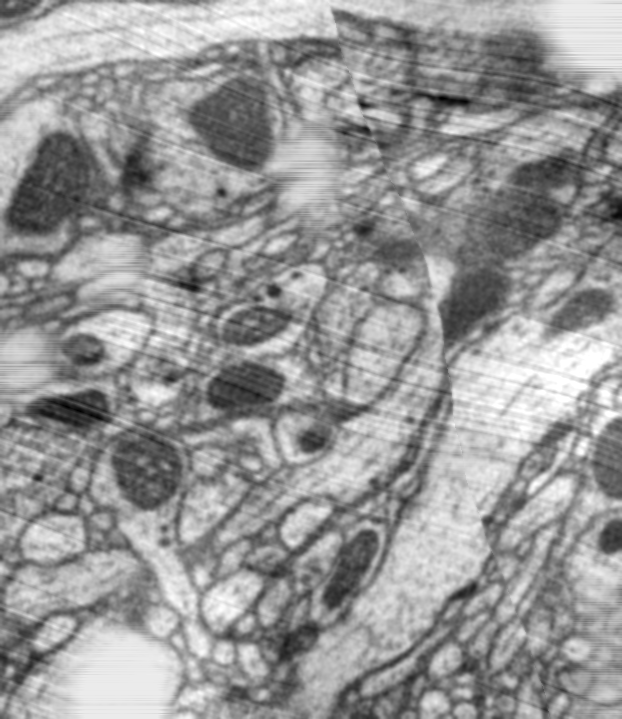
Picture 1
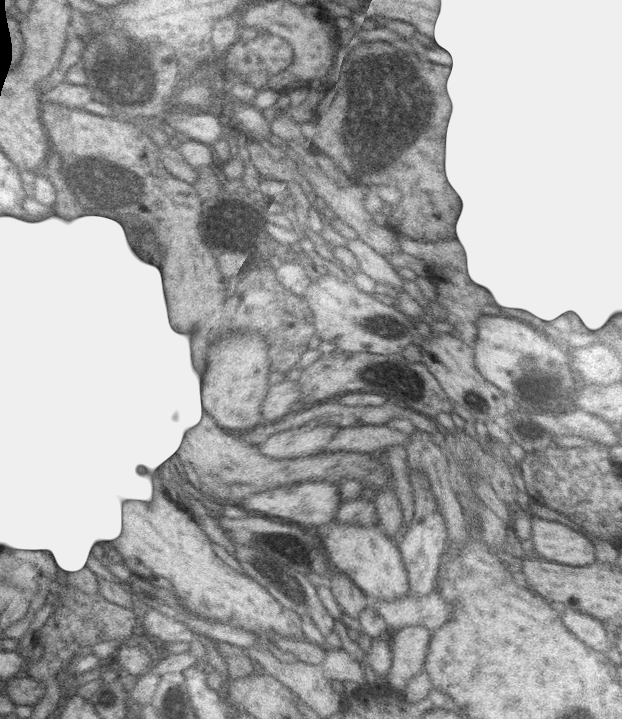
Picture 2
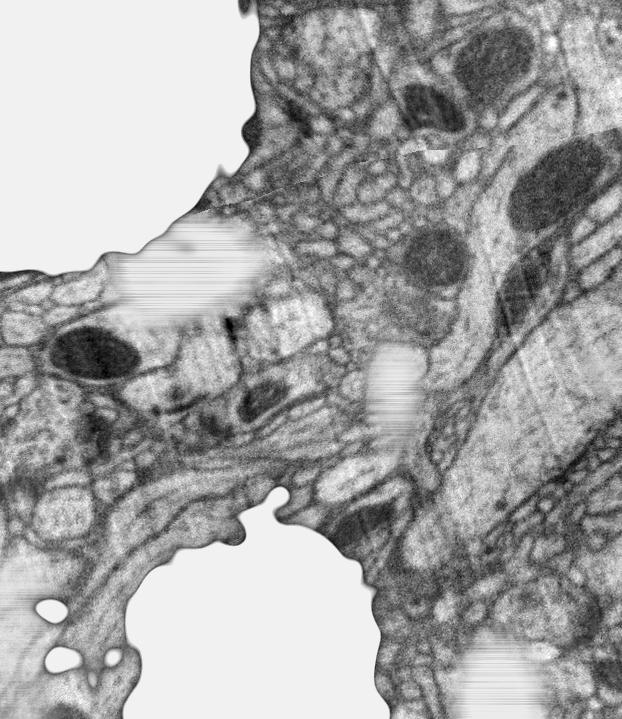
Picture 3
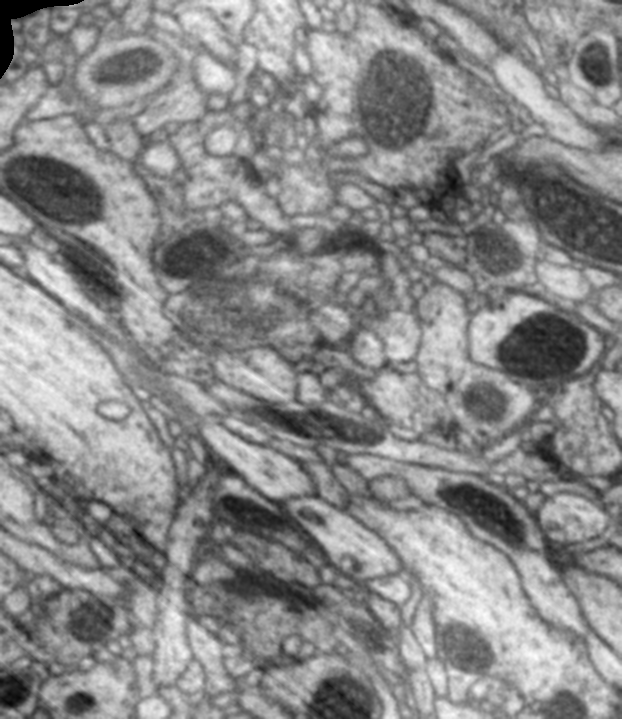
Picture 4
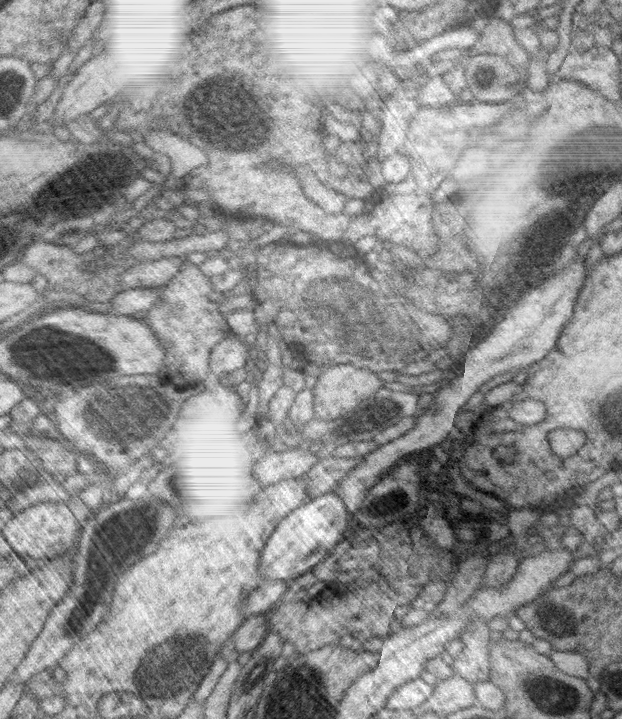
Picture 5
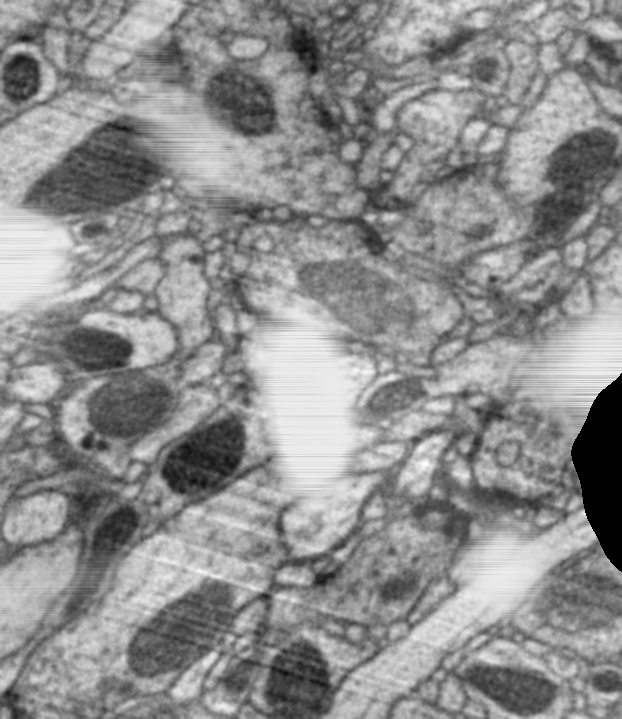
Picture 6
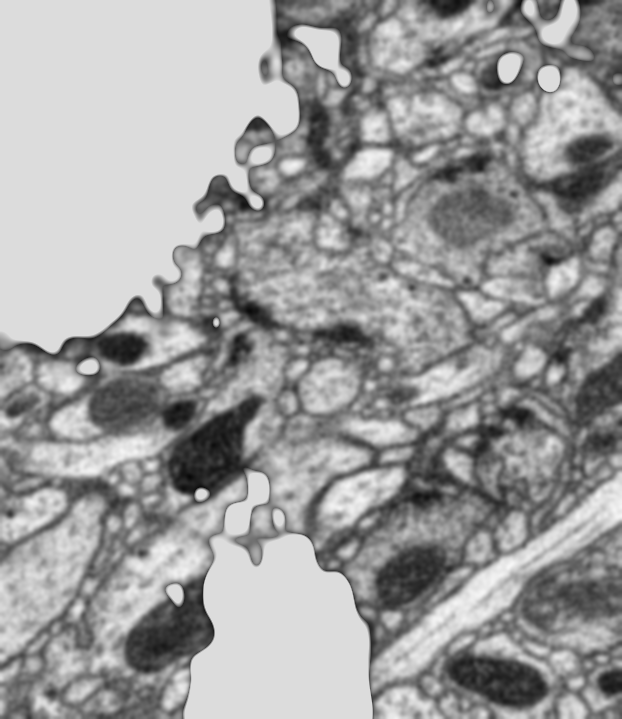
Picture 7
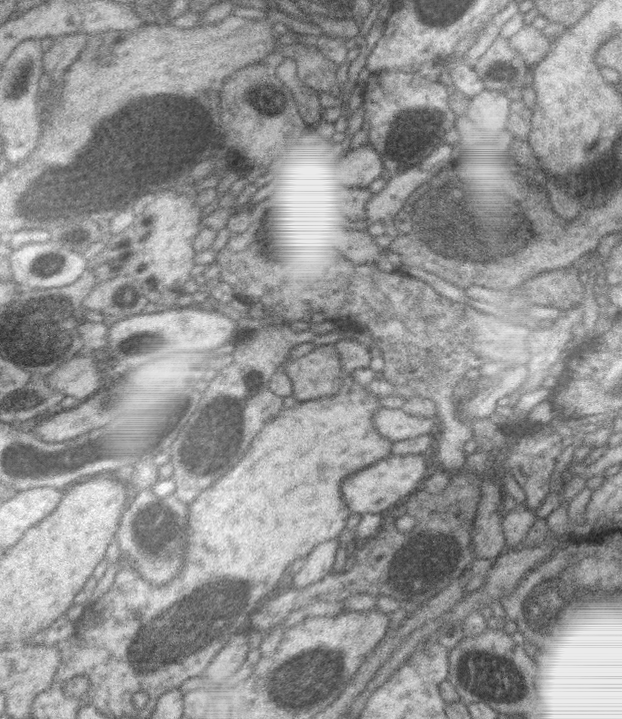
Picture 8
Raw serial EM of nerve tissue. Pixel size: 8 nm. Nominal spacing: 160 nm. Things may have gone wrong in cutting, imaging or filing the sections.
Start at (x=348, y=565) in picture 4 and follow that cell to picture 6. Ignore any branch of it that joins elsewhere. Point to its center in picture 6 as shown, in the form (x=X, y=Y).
(x=321, y=521)

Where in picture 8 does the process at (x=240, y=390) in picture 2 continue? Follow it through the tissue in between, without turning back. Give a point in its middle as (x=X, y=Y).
(x=320, y=374)

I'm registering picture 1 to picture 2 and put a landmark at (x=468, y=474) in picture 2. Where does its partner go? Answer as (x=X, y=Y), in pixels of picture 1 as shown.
(x=154, y=483)

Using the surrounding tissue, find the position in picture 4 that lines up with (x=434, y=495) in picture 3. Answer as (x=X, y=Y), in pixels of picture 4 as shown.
(x=205, y=505)

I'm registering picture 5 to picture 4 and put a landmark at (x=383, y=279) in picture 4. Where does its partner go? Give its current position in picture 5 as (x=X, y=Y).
(x=260, y=292)

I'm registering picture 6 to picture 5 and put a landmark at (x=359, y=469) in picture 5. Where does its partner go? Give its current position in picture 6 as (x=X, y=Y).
(x=368, y=461)

